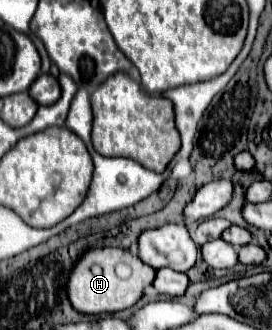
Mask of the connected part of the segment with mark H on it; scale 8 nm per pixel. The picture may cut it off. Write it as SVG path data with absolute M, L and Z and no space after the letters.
M105 247L105 249L91 249L87 251L81 261L75 265L71 279L67 283L69 299L73 307L81 313L115 313L123 311L127 307L133 307L141 297L147 285L153 283L155 269L145 265L137 255L125 251L125 249L115 249L115 247Z

